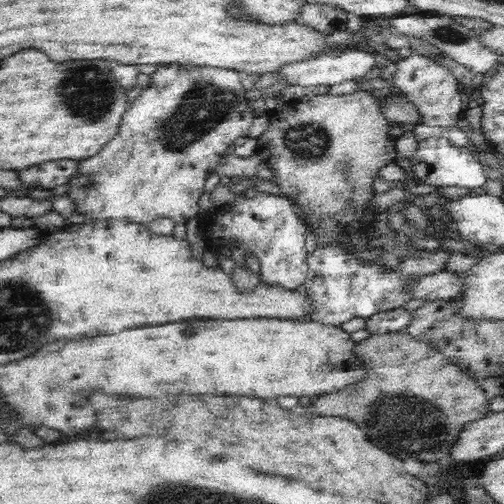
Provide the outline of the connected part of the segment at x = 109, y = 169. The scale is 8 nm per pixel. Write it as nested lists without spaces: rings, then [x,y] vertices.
[[[170,65],[163,66],[158,69],[151,76],[150,86],[147,89],[143,89],[141,95],[131,104],[128,105],[126,112],[122,114],[120,122],[118,124],[118,130],[116,136],[104,145],[94,156],[76,161],[76,168],[74,168],[74,174],[68,178],[68,191],[63,196],[68,197],[72,201],[72,212],[76,211],[86,218],[95,221],[107,221],[107,220],[123,220],[127,223],[136,223],[139,225],[152,224],[154,220],[159,218],[170,218],[174,224],[184,224],[194,217],[199,217],[198,213],[198,198],[204,191],[204,182],[208,175],[216,168],[218,158],[226,154],[226,148],[233,144],[238,137],[246,137],[252,120],[254,120],[253,109],[248,105],[248,101],[245,96],[245,89],[242,87],[240,79],[236,76],[236,72],[232,70],[216,70],[216,72],[208,72],[204,70],[206,74],[202,74],[203,82],[196,82],[196,68],[190,65]]]

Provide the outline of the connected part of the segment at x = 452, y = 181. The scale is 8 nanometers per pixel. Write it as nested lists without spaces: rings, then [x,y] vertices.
[[[426,138],[418,141],[408,160],[415,178],[430,186],[462,186],[471,189],[487,186],[480,158],[471,155],[464,147],[452,145],[446,138]]]

